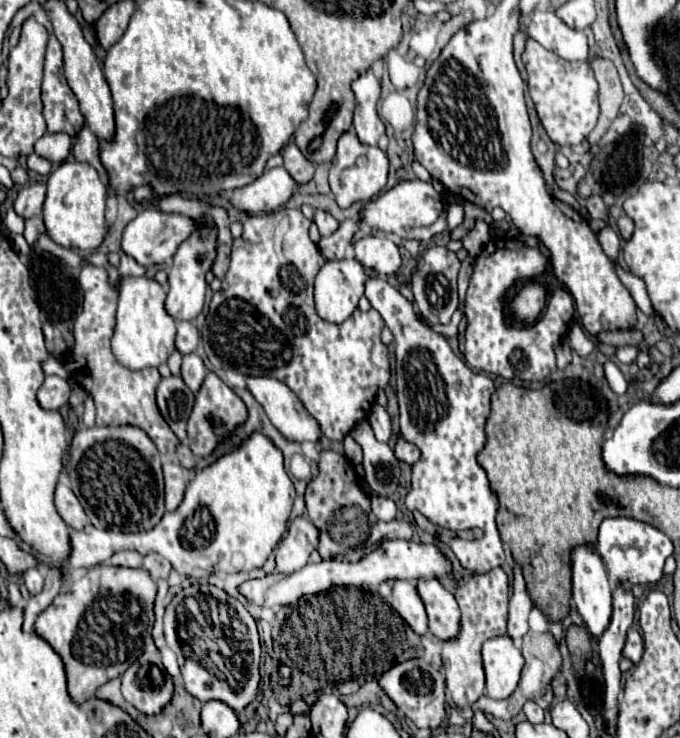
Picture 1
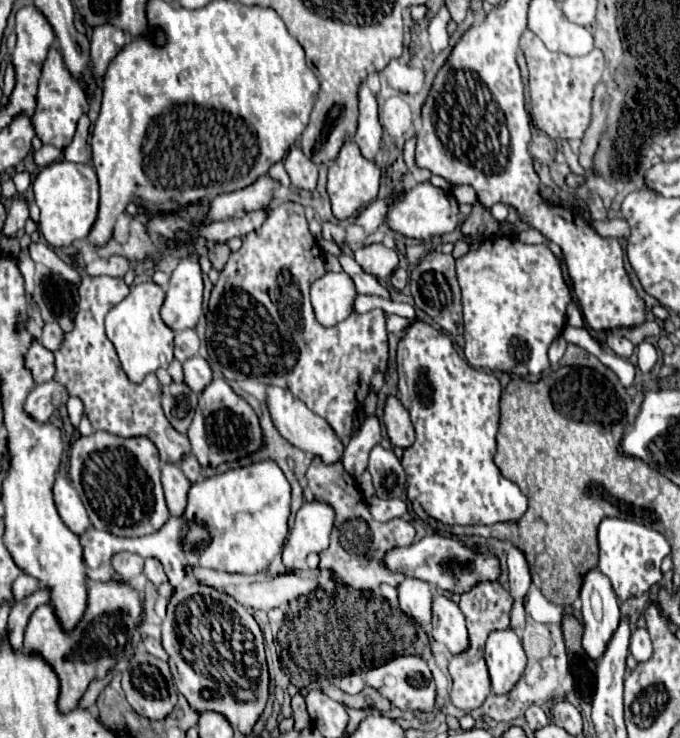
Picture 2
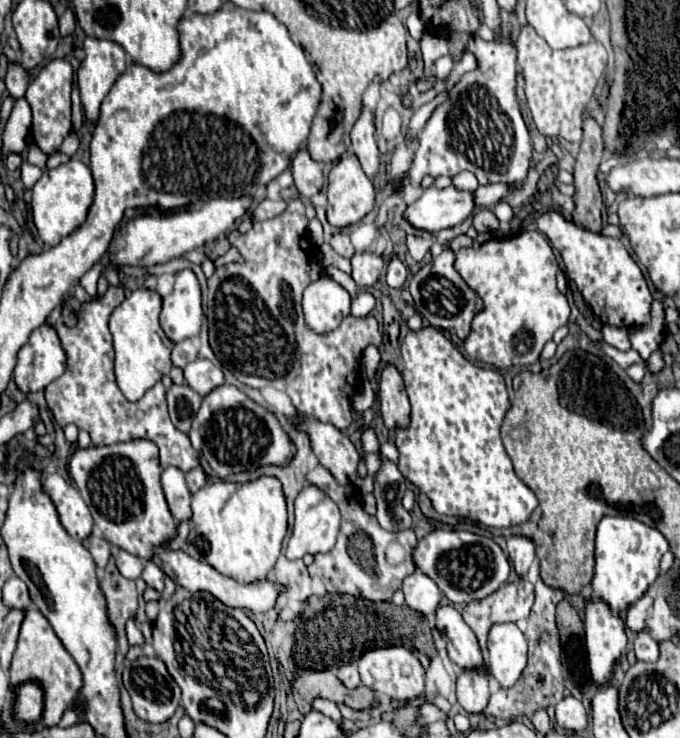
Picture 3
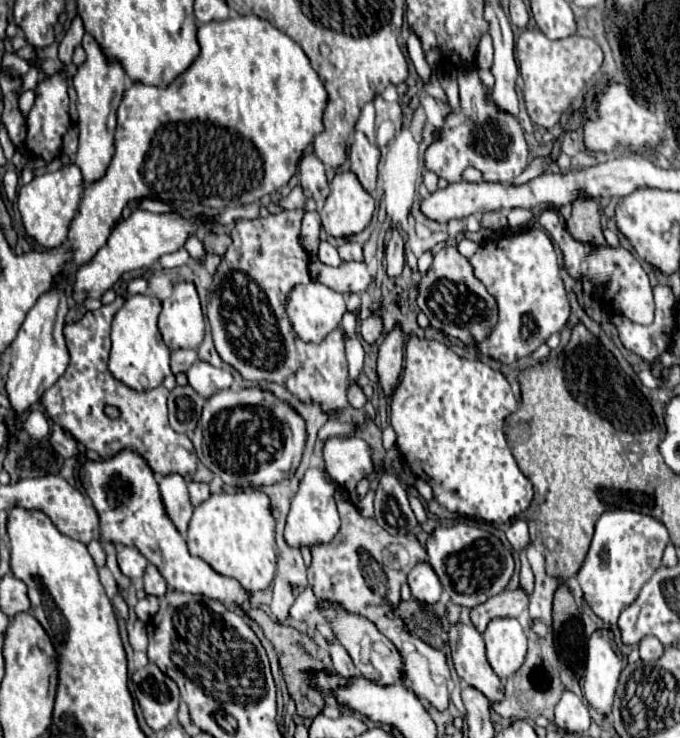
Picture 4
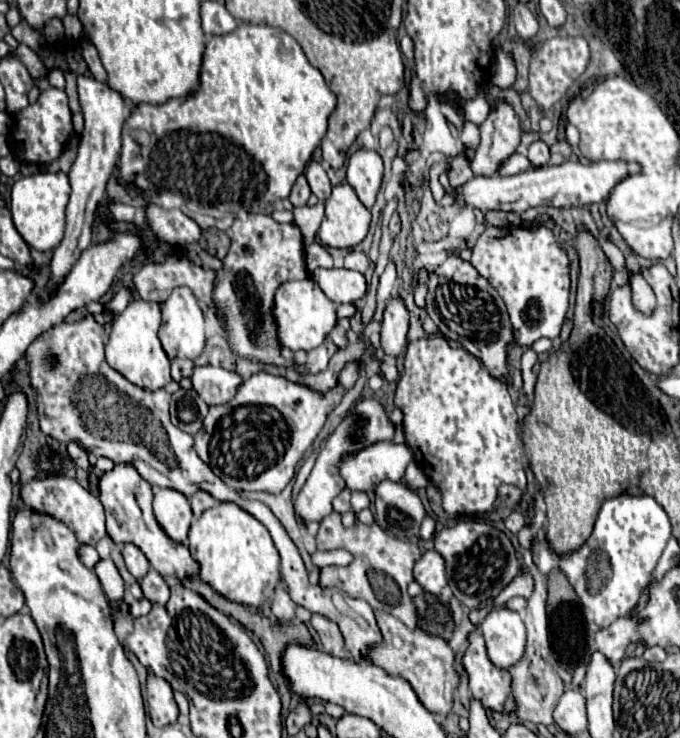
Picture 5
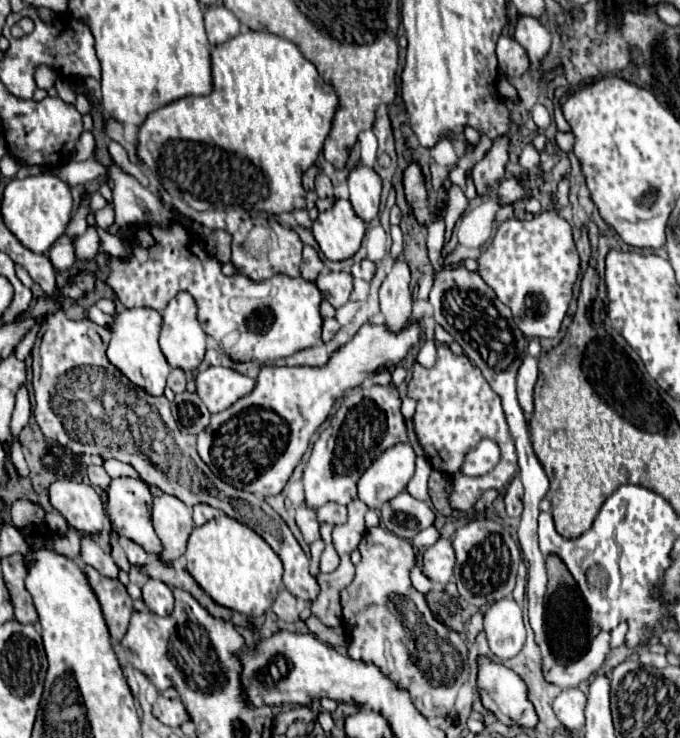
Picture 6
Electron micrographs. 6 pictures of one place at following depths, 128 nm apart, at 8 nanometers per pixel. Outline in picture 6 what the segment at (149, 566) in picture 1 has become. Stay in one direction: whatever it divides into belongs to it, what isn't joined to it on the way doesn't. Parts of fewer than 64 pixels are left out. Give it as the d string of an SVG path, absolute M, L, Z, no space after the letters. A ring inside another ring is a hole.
M148 580L142 586L142 600L148 606L150 612L158 614L158 616L168 616L174 608L174 596L172 590L160 582L160 580Z

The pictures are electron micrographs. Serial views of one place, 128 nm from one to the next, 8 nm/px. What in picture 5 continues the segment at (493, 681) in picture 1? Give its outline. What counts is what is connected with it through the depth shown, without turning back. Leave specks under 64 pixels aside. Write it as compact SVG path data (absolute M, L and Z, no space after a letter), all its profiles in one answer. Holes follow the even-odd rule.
M496 608L484 618L480 628L488 656L498 668L510 668L522 658L526 630L518 612L512 612L510 608Z

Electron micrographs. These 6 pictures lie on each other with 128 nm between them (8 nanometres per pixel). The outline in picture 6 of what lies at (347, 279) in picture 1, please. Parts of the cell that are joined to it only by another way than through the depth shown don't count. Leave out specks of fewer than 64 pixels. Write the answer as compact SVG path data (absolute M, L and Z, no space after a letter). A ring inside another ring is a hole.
M172 222L166 228L144 226L144 224L136 226L130 238L130 246L132 252L126 258L108 256L110 272L106 278L106 284L116 292L118 300L126 308L142 306L142 308L152 308L156 312L162 312L178 292L188 292L196 302L198 320L204 332L212 336L220 346L220 350L234 362L264 364L264 362L288 358L298 350L320 344L322 316L318 312L318 304L322 300L322 294L314 282L306 282L302 278L290 278L290 276L272 276L262 282L254 282L244 274L224 276L220 270L222 264L204 248L200 248L200 238L192 236L190 230L184 228L180 222Z

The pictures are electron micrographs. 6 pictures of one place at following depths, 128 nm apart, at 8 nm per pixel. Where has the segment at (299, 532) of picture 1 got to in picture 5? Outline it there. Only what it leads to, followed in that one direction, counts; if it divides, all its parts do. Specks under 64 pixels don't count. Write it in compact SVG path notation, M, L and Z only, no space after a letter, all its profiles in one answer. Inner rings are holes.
M362 398L356 402L356 406L340 420L336 430L326 438L320 454L316 456L316 464L302 486L298 500L296 500L296 512L306 522L320 522L324 516L332 512L332 500L346 488L342 476L340 476L340 460L342 456L352 456L352 452L360 452L360 448L368 448L382 440L394 438L394 424L388 418L388 412L384 404L378 398Z

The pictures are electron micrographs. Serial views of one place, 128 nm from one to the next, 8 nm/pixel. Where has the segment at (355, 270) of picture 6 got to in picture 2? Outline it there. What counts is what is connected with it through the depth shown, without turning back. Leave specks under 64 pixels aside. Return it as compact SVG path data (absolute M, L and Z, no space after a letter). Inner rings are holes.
M324 222L324 224L322 224L322 236L324 236L324 240L332 240L332 242L336 242L336 244L346 244L344 228L340 228L338 224Z

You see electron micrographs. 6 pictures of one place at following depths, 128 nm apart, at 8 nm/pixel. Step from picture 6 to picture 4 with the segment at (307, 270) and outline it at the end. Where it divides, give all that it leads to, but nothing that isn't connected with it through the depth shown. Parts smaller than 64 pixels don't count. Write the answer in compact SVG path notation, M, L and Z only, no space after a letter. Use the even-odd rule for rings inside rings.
M320 242L320 250L318 250L318 258L326 264L326 266L340 266L342 260L338 256L338 250L328 244L328 242Z

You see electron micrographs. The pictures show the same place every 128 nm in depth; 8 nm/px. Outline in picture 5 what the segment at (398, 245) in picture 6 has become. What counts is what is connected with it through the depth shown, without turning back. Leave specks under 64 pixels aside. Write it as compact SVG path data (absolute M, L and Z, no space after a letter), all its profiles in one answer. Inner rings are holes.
M390 260L384 274L380 276L380 286L378 286L378 308L376 308L376 318L382 316L384 312L384 306L388 304L392 292L394 292L394 286L400 286L400 276L396 272L396 264Z

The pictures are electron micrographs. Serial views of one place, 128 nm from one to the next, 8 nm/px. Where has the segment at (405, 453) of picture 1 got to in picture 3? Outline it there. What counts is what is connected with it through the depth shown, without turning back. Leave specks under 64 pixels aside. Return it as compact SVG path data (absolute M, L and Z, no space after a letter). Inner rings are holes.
M384 364L380 370L380 412L384 424L394 430L398 426L408 426L410 422L410 402L404 392L402 374L394 364Z

